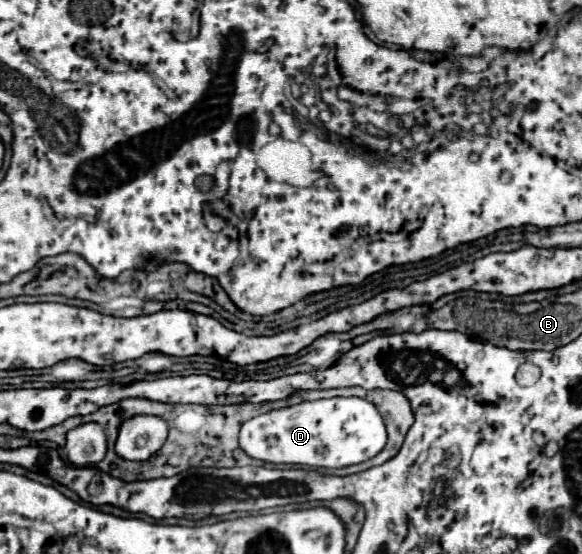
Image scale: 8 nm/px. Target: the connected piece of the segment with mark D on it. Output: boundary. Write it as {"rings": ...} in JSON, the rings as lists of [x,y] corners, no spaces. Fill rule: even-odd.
{"rings":[[[361,397],[305,401],[257,415],[241,425],[241,449],[259,461],[309,467],[347,467],[375,457],[387,441],[385,425],[373,403]]]}

